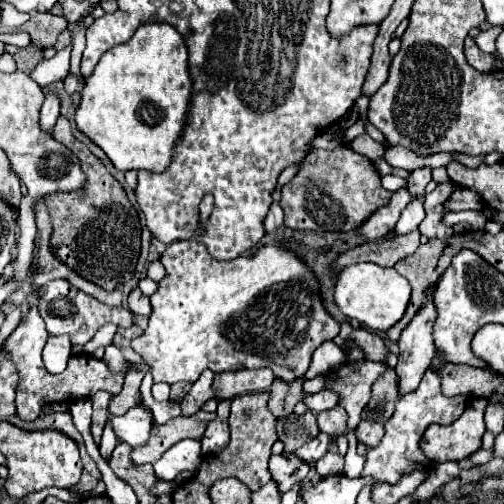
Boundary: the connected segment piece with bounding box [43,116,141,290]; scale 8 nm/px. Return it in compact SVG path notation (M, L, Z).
M59 116L57 120L59 122L55 124L51 136L65 144L81 160L81 170L85 172L87 180L81 190L43 196L53 224L51 248L57 260L73 268L77 274L81 274L81 278L101 286L103 290L113 290L131 280L135 274L141 248L139 216L131 206L123 186L105 170L105 166L89 152L85 144L73 138L69 120L65 116Z

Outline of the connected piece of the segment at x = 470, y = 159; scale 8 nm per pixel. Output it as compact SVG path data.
M453 152L451 160L463 164L463 166L467 166L467 168L477 168L477 166L483 162L483 156L465 156L465 154L457 154L457 152Z

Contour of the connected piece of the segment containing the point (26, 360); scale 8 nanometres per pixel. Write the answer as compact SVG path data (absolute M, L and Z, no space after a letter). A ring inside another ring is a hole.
M31 306L29 310L29 318L25 322L21 322L13 334L5 340L5 350L9 352L9 358L15 362L17 370L19 370L19 386L17 386L17 416L25 422L35 420L43 406L49 402L65 402L65 404L73 404L81 398L91 398L97 390L107 390L111 394L119 394L123 388L123 374L113 374L109 370L109 366L103 360L95 360L89 354L79 354L73 356L69 360L69 366L65 368L63 374L49 374L43 366L41 360L41 350L47 342L47 330L45 330L45 322L37 312L37 306Z

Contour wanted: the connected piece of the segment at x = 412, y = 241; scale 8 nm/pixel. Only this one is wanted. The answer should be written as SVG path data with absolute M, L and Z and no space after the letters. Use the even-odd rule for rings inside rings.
M413 230L405 236L395 236L387 242L381 244L363 244L357 248L351 248L349 252L341 254L337 258L337 266L345 268L345 264L357 264L357 262L373 262L379 264L383 268L391 268L395 266L399 260L403 260L405 256L413 254L420 245L421 233L419 230Z

